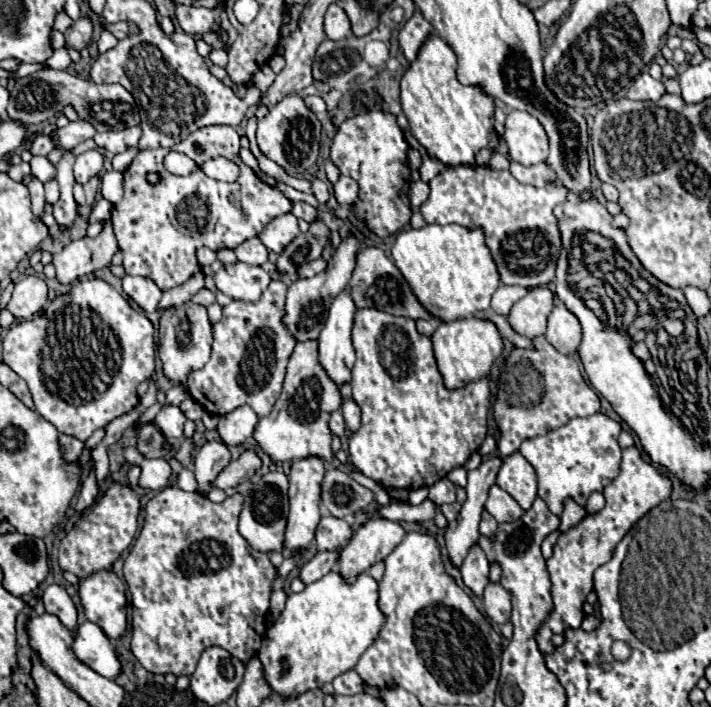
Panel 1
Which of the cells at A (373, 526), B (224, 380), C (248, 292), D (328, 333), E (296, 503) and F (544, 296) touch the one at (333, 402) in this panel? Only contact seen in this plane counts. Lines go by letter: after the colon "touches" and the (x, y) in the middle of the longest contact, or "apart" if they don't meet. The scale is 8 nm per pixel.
A: apart
B: touches (282, 383)
C: apart
D: touches (323, 366)
E: touches (310, 457)
F: apart

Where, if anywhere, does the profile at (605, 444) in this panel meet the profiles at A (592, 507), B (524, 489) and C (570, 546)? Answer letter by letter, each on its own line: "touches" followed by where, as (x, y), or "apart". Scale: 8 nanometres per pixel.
A: touches (590, 495)
B: touches (533, 469)
C: touches (617, 474)

